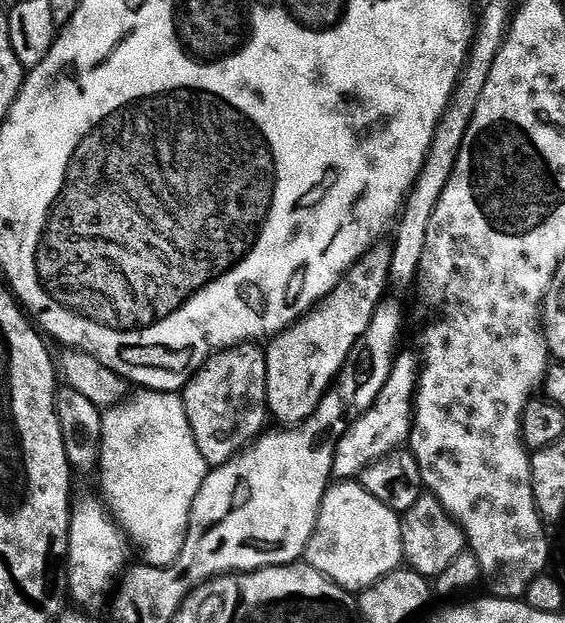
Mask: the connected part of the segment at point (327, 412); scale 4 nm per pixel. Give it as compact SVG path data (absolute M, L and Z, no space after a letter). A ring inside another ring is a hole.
M381 302L379 309L374 313L370 329L364 334L364 360L357 365L356 375L350 376L340 388L337 386L336 395L325 394L307 420L306 427L312 432L300 431L304 429L269 430L245 447L235 459L209 470L202 489L198 489L198 497L194 497L188 532L178 560L179 566L182 565L188 570L190 578L204 579L207 575L228 575L231 571L247 573L267 567L281 567L287 563L298 563L305 558L308 542L312 539L319 521L323 497L334 479L332 466L335 461L336 444L333 440L344 436L346 424L350 419L348 406L352 403L353 412L359 413L376 404L376 399L382 393L398 359L396 342L400 339L400 307L396 303L388 302ZM316 431L329 431L333 440L323 439Z

